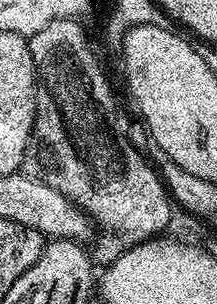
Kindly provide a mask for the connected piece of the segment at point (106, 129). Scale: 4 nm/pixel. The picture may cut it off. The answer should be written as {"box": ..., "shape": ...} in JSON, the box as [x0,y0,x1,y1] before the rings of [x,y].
{"box":[22,17,174,263],"shape":[[[70,17],[58,19],[54,23],[46,23],[42,31],[27,38],[36,68],[36,118],[26,143],[22,172],[46,183],[46,187],[54,187],[54,191],[66,195],[66,199],[70,199],[92,218],[99,232],[100,229],[104,232],[100,238],[95,238],[95,260],[111,263],[141,241],[159,238],[163,234],[160,232],[172,221],[174,205],[152,162],[141,150],[139,153],[132,146],[128,138],[128,121],[112,94],[112,85],[80,24],[79,20]]]}

